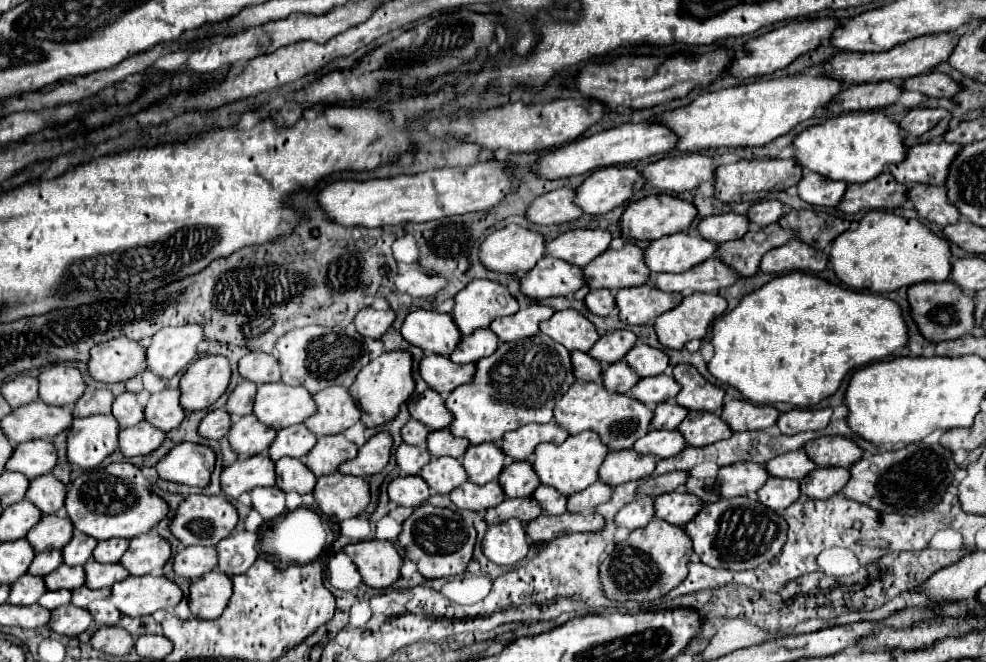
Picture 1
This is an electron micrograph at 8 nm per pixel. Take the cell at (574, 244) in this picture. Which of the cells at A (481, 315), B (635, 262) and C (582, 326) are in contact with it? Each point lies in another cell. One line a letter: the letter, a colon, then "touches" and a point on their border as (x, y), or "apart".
A: apart
B: touches (595, 258)
C: apart

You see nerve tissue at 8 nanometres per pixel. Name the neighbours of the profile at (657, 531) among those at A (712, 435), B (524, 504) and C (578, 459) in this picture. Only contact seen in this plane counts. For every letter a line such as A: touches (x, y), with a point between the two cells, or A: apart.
A: apart
B: apart
C: apart

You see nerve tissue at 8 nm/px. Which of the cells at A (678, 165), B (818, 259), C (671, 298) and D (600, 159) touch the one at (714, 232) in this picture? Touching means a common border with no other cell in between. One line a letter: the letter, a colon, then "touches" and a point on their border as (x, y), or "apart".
A: apart
B: apart
C: apart
D: apart

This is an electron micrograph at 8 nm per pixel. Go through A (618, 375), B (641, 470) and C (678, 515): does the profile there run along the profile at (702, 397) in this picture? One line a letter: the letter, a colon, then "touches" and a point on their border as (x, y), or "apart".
A: apart
B: apart
C: apart

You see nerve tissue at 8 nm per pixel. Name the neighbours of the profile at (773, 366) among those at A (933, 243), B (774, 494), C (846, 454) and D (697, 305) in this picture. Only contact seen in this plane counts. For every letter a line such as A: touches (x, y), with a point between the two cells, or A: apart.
A: touches (860, 290)
B: apart
C: apart
D: touches (719, 317)

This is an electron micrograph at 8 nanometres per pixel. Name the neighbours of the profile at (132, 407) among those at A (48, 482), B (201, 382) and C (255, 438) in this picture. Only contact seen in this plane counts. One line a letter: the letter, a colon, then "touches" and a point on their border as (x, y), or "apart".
A: apart
B: apart
C: apart

